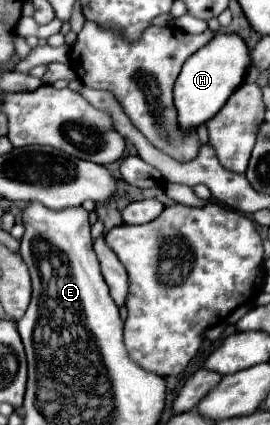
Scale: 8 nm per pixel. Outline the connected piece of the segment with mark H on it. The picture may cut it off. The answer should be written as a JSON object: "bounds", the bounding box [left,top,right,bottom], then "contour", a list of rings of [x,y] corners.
{"bounds":[175,32,251,126],"contour":[[[231,32],[231,34],[217,34],[207,42],[201,50],[197,50],[183,66],[177,82],[175,82],[175,102],[177,114],[181,118],[181,126],[193,126],[207,122],[227,98],[243,84],[247,70],[251,68],[251,56],[245,40]]]}

